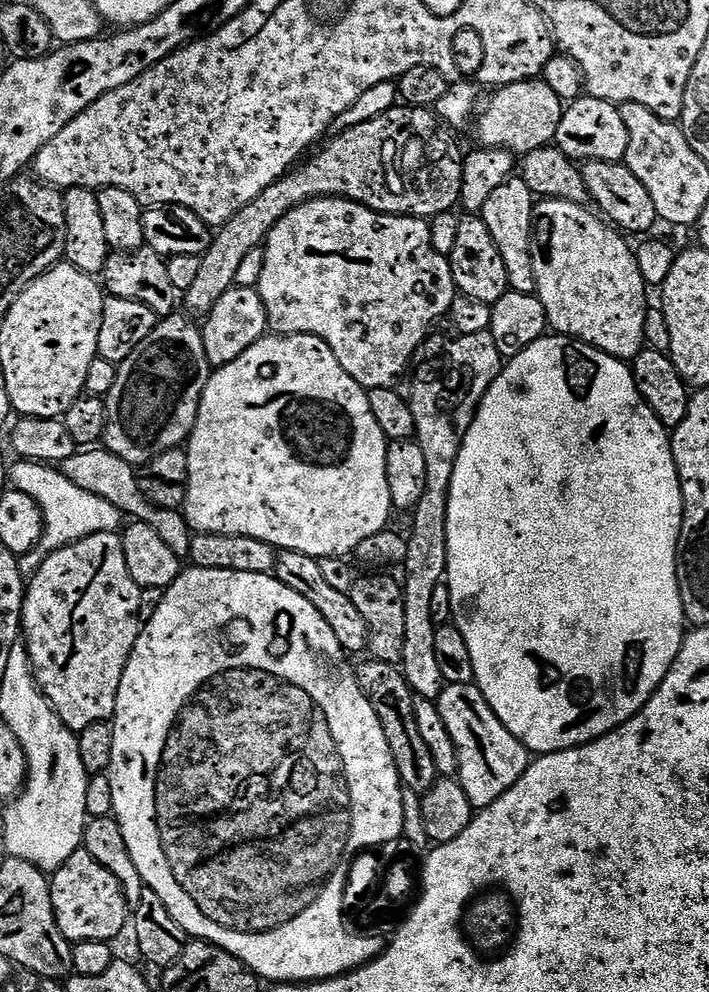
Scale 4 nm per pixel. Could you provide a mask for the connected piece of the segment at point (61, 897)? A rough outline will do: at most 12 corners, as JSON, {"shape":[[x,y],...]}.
{"shape":[[85,850],[51,873],[58,930],[112,942],[129,919],[118,878]]}

